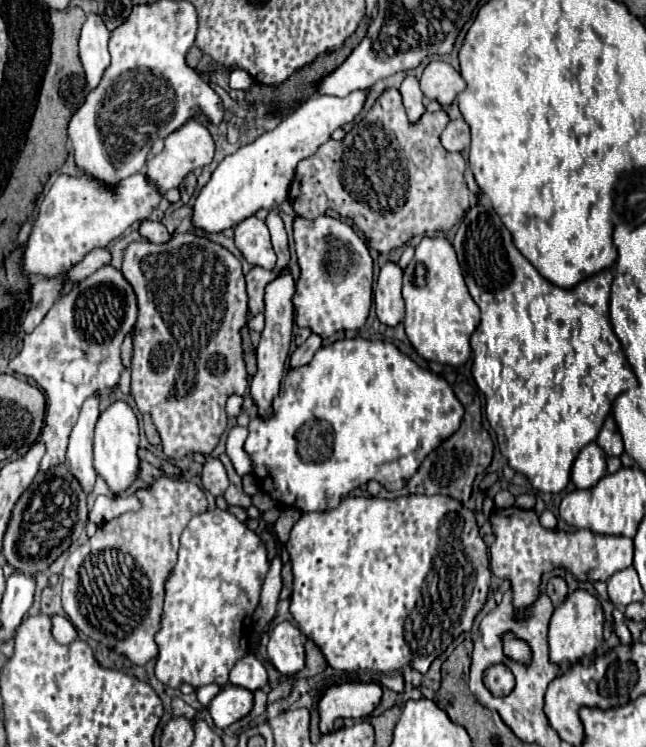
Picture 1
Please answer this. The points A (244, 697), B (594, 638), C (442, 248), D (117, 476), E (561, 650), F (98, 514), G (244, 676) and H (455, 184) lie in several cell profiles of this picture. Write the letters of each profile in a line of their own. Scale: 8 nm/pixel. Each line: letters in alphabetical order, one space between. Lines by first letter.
A
B E
C
D
F
G
H

